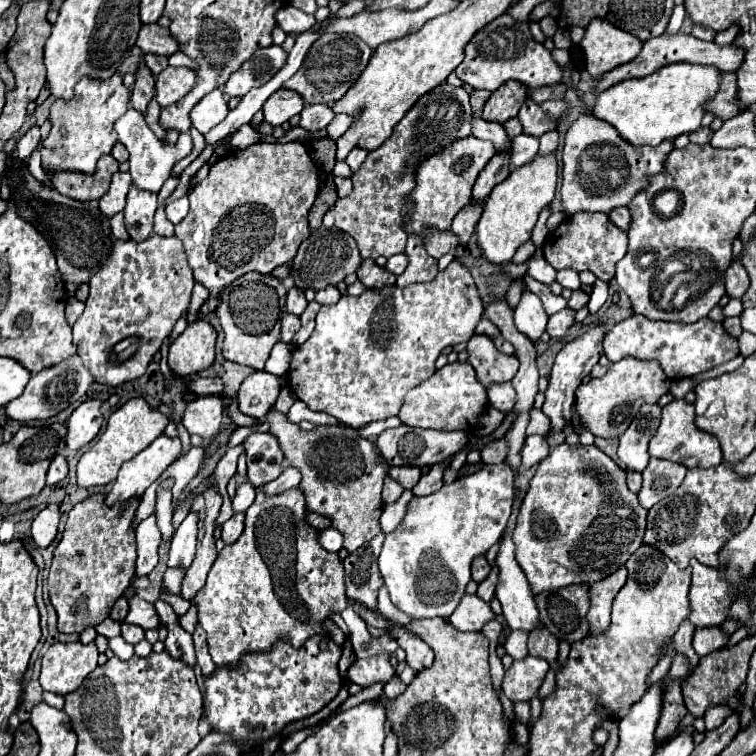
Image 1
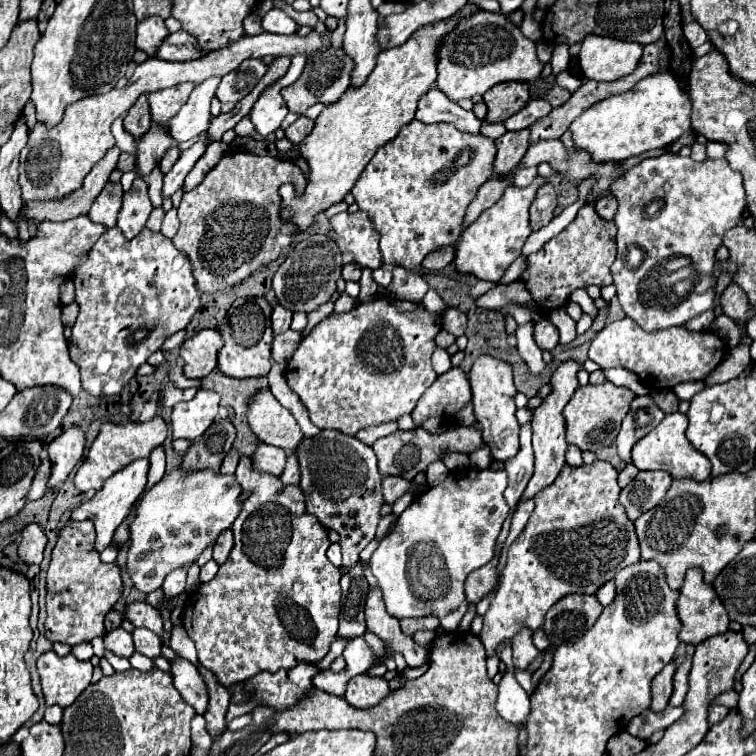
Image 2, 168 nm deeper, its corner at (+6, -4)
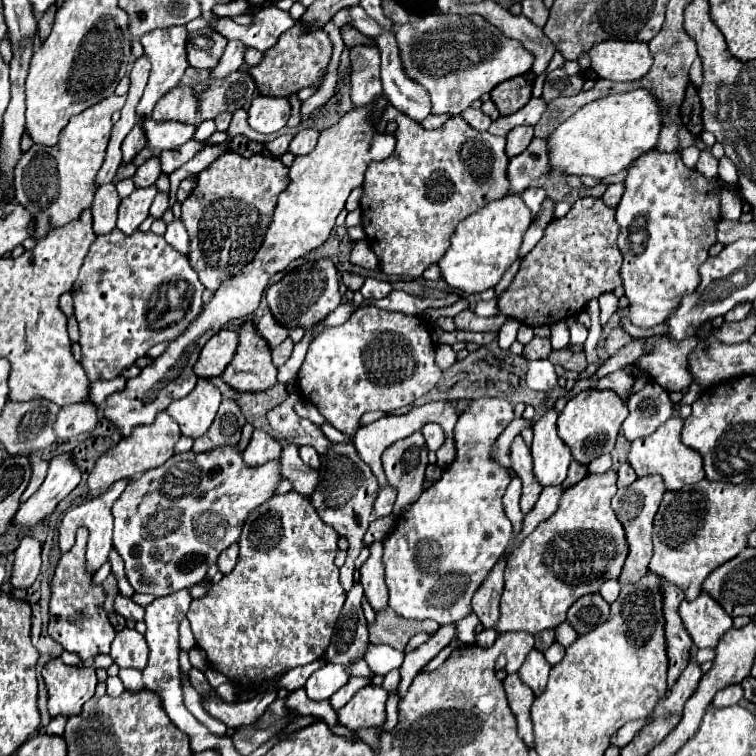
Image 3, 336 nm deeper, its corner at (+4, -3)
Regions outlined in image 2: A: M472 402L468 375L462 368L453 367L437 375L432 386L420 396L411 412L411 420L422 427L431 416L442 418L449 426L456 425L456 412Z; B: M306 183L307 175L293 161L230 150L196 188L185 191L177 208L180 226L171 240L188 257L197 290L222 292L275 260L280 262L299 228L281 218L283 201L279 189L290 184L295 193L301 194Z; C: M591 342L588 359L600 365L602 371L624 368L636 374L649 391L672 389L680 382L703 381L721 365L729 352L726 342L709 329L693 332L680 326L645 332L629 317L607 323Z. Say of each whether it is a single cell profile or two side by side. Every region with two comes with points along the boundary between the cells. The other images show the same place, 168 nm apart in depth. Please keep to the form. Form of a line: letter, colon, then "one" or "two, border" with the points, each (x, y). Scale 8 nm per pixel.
A: one
B: one
C: one

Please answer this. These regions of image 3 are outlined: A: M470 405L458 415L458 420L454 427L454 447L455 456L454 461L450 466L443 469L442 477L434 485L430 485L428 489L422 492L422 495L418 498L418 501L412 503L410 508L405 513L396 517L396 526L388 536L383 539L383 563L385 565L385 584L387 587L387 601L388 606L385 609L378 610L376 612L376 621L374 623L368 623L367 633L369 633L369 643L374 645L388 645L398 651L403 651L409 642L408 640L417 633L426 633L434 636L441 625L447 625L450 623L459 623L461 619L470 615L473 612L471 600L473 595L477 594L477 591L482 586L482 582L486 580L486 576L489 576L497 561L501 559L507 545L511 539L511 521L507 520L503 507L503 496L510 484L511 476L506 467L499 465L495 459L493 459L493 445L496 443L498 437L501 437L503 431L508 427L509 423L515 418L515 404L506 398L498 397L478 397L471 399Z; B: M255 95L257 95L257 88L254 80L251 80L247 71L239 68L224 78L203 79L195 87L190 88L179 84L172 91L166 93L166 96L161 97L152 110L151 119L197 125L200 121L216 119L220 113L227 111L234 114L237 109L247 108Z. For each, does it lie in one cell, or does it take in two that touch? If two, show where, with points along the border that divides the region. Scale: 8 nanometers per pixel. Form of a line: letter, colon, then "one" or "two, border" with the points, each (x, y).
A: two, border (388, 606), (405, 618), (431, 619), (440, 625)
B: two, border (191, 88), (190, 91), (197, 105), (197, 117), (200, 120)

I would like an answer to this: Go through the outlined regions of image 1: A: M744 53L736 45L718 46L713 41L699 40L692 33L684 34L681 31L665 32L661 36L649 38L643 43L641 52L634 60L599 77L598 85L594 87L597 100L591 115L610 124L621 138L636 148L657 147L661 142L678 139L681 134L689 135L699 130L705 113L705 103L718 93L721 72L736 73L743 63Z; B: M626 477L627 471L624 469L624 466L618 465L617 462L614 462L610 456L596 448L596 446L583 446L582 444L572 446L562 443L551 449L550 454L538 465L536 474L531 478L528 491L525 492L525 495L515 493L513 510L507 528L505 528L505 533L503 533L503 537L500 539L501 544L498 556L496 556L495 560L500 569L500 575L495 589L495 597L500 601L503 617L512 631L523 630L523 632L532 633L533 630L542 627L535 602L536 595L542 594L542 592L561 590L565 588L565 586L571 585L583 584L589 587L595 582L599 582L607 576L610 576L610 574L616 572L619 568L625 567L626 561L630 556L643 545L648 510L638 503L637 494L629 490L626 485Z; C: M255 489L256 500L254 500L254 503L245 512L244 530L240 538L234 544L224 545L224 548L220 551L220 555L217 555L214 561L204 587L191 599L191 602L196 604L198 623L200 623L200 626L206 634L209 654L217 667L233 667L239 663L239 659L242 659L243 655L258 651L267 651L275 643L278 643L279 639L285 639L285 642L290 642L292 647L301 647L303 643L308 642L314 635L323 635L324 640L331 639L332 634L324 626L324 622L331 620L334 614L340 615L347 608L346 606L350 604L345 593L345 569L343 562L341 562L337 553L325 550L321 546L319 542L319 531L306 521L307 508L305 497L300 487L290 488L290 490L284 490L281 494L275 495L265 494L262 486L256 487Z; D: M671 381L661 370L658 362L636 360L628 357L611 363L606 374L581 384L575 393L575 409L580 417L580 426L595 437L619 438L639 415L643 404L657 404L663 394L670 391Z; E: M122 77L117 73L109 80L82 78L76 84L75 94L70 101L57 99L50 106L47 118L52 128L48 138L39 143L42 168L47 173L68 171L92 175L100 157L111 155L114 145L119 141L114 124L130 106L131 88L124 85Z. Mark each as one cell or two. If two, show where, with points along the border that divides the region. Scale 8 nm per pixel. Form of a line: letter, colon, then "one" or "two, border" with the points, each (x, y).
A: two, border (721, 71), (713, 65), (677, 61), (644, 77), (615, 83), (597, 95)
B: two, border (523, 495), (511, 540), (517, 565), (534, 596)
C: one
D: one
E: one

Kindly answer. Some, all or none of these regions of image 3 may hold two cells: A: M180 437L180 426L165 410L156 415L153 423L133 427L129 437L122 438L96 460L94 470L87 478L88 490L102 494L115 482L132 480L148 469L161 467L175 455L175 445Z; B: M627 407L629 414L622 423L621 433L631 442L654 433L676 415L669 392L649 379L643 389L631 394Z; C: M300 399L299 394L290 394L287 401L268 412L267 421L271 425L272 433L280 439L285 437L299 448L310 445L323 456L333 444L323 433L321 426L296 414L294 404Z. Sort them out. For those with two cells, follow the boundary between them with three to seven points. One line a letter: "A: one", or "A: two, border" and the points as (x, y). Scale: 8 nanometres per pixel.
A: one
B: one
C: one

